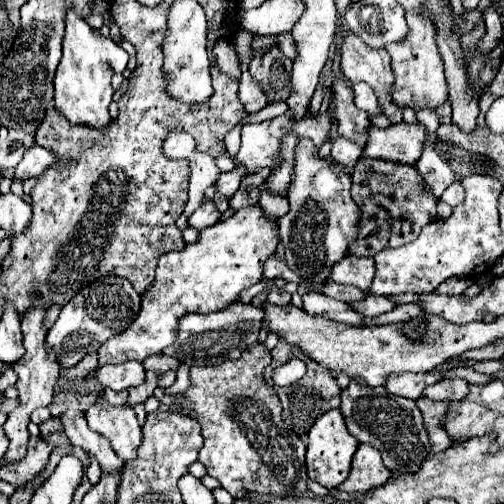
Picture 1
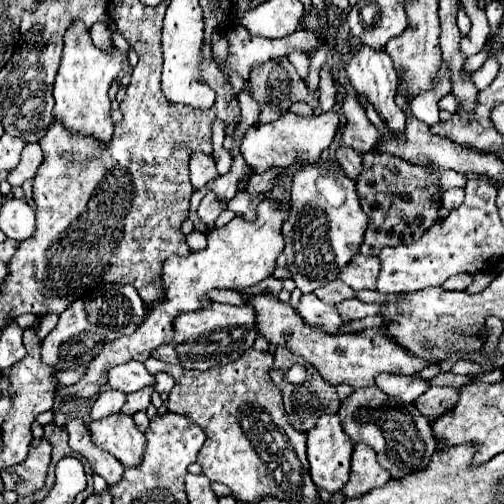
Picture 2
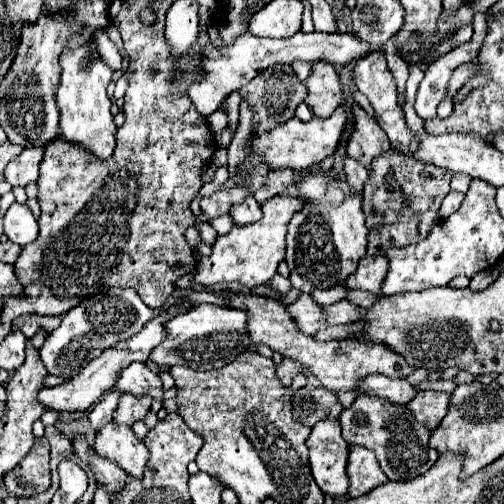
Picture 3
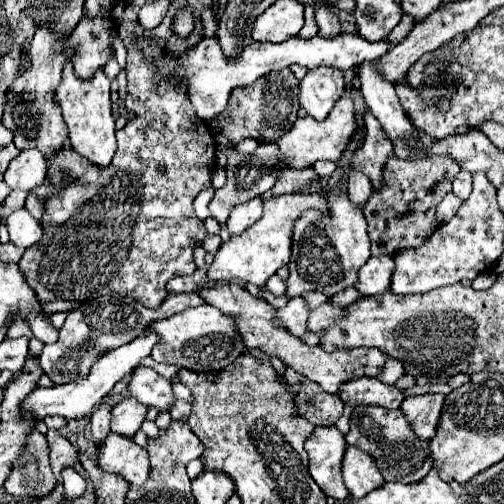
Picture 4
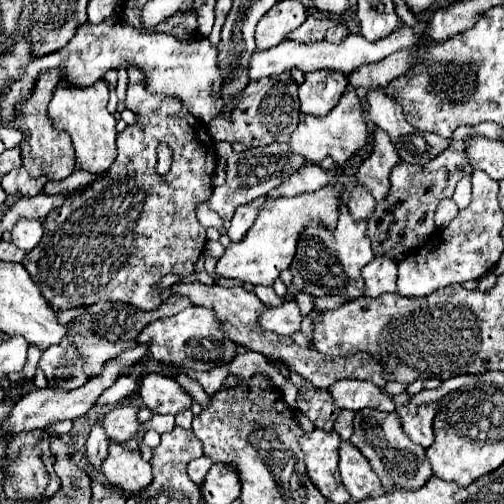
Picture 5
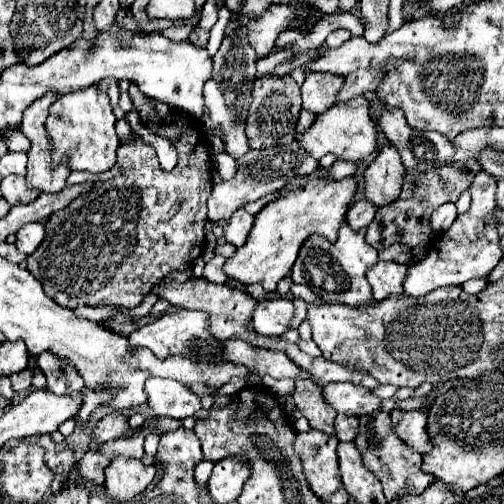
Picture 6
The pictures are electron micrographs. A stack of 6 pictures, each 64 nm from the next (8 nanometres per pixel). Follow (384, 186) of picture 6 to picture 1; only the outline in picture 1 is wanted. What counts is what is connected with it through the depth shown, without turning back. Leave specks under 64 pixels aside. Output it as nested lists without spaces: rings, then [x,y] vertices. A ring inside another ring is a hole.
[[[332,80],[332,90],[336,98],[334,118],[338,120],[338,134],[364,148],[366,132],[370,126],[368,114],[354,104],[354,94],[344,80]]]

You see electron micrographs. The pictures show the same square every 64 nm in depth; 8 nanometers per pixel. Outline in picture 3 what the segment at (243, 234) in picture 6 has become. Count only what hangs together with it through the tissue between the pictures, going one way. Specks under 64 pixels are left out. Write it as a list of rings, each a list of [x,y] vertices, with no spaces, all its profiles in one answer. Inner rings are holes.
[[[248,196],[242,204],[232,206],[230,214],[232,214],[232,224],[236,224],[236,226],[240,226],[240,224],[252,224],[252,222],[256,222],[256,220],[262,218],[260,204],[256,202],[254,196]]]

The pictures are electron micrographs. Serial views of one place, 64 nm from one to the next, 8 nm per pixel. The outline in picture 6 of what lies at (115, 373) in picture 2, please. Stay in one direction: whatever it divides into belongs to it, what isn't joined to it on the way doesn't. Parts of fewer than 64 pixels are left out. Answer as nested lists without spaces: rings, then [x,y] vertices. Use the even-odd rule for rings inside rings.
[[[150,378],[146,382],[146,392],[148,392],[148,402],[158,416],[184,420],[188,416],[194,416],[202,408],[200,398],[188,392],[188,388],[184,388],[176,380]]]

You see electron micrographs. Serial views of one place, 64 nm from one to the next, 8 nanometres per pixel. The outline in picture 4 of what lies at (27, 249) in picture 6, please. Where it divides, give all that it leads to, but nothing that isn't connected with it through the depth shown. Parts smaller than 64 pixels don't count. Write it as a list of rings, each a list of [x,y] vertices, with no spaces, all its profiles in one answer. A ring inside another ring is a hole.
[[[26,208],[12,212],[6,218],[6,226],[10,232],[10,242],[14,242],[16,246],[30,248],[32,244],[36,244],[42,238],[40,222],[36,218],[32,218]]]

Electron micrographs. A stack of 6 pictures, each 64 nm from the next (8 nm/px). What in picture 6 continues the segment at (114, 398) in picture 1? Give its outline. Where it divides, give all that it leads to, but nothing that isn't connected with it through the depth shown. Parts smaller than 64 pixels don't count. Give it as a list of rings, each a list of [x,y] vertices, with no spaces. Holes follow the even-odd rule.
[[[90,444],[86,456],[78,462],[78,474],[82,480],[92,482],[94,486],[100,486],[104,482],[104,470],[110,460],[106,456],[100,456],[96,452],[96,448],[98,448],[98,444]]]

